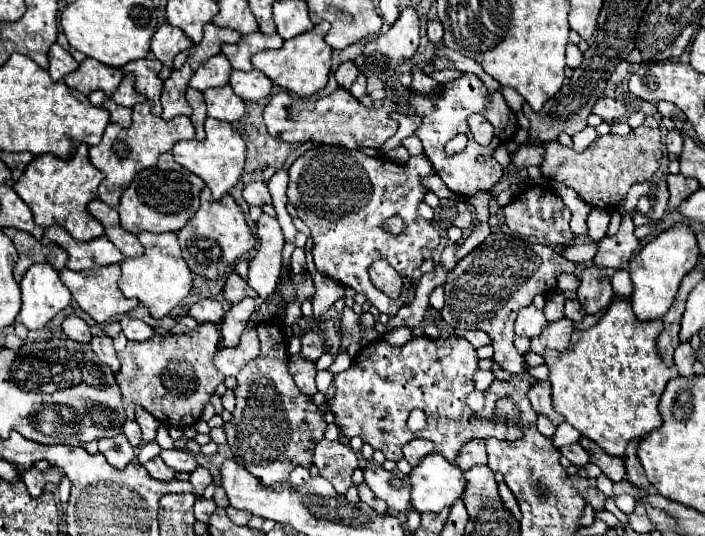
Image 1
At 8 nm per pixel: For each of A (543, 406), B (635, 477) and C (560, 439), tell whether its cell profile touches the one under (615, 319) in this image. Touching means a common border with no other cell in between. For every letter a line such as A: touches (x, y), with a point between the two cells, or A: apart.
A: touches (552, 402)
B: touches (626, 446)
C: touches (573, 427)

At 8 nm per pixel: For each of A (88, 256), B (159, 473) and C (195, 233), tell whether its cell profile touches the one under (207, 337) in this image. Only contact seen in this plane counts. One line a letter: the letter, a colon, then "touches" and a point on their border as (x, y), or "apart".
A: apart
B: apart
C: apart

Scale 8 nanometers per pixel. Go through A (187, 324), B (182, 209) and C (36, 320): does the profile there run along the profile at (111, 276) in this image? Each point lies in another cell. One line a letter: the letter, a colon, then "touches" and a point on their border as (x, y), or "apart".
A: apart
B: apart
C: touches (65, 286)

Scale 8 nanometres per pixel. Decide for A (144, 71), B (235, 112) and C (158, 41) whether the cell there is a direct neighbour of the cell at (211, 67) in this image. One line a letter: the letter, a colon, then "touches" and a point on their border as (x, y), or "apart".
A: apart
B: touches (215, 87)
C: apart

